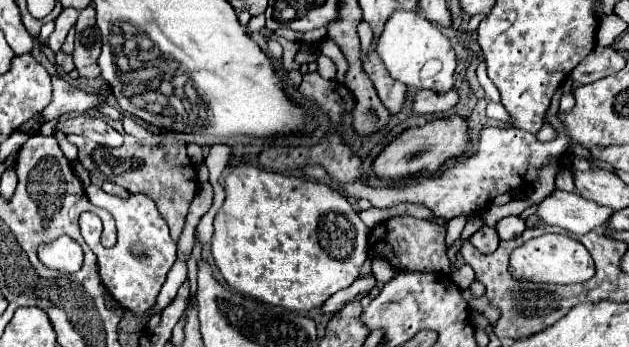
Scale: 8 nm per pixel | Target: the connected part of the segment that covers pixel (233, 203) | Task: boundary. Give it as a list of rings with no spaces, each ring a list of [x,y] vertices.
[[[240,164],[226,177],[224,191],[224,205],[214,219],[212,257],[226,283],[238,293],[288,311],[308,313],[336,291],[354,283],[360,265],[368,257],[370,229],[360,221],[348,199],[334,187]]]

